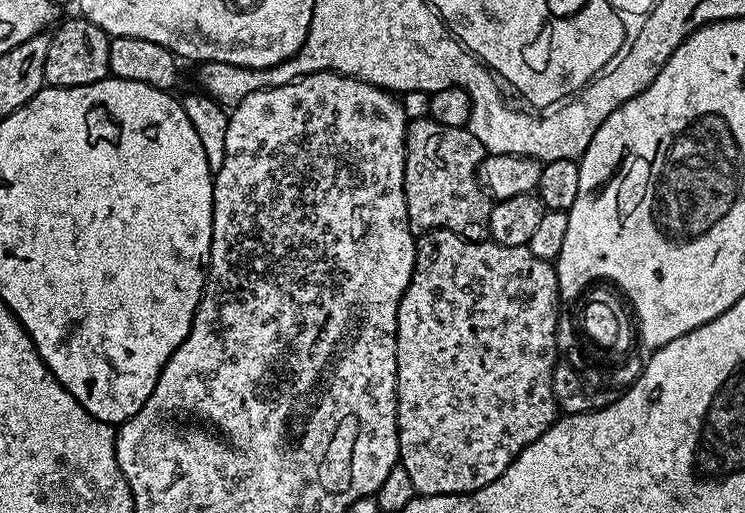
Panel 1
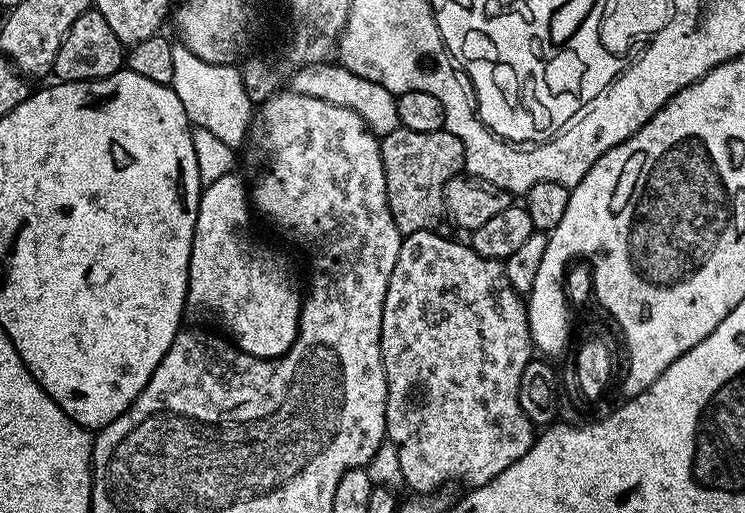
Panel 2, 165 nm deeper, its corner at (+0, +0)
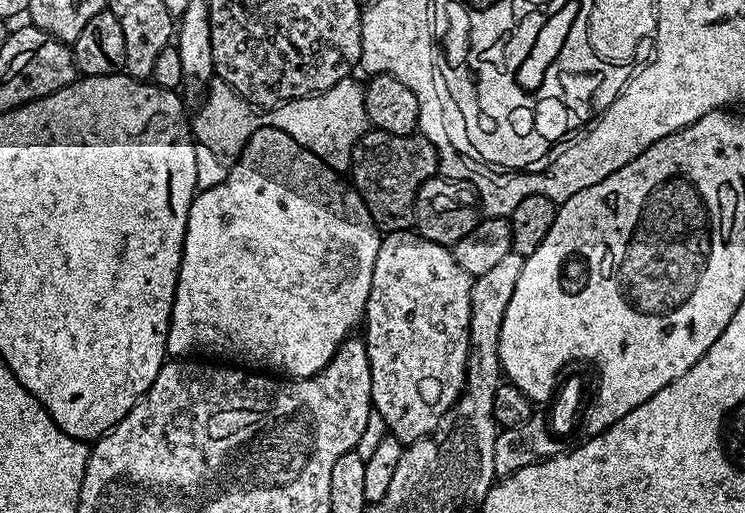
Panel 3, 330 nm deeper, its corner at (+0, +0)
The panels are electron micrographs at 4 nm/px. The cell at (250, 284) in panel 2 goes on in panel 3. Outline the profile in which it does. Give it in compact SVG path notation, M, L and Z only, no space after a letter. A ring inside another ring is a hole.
M261 126L254 130L252 137L246 142L246 146L240 151L240 155L236 157L234 163L229 167L228 173L224 181L219 182L218 186L213 189L197 191L196 197L192 200L190 206L190 214L186 222L186 238L184 239L184 253L182 254L182 262L180 263L180 273L178 274L178 282L176 283L176 297L174 298L174 306L172 307L172 317L170 318L170 326L168 327L168 350L167 355L172 358L188 358L196 351L205 352L205 357L215 358L220 362L231 362L236 366L243 366L248 370L263 370L268 374L279 374L284 378L301 380L302 378L310 378L314 374L318 374L330 362L330 358L334 358L334 354L344 344L345 340L353 335L352 332L361 327L364 318L364 307L368 301L370 294L370 286L374 278L374 262L378 258L378 250L380 249L380 241L382 233L376 227L374 218L370 218L370 210L366 210L366 206L362 202L362 198L357 194L356 189L341 173L335 172L330 165L322 162L322 158L318 158L318 154L314 154L310 149L304 148L290 134L286 134L279 126Z

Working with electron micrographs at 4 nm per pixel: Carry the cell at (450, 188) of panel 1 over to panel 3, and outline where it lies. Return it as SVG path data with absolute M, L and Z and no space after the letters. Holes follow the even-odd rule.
M369 130L352 151L350 183L362 198L366 210L370 210L370 218L374 218L381 233L403 232L413 227L418 190L437 172L436 145L423 134L403 136Z

